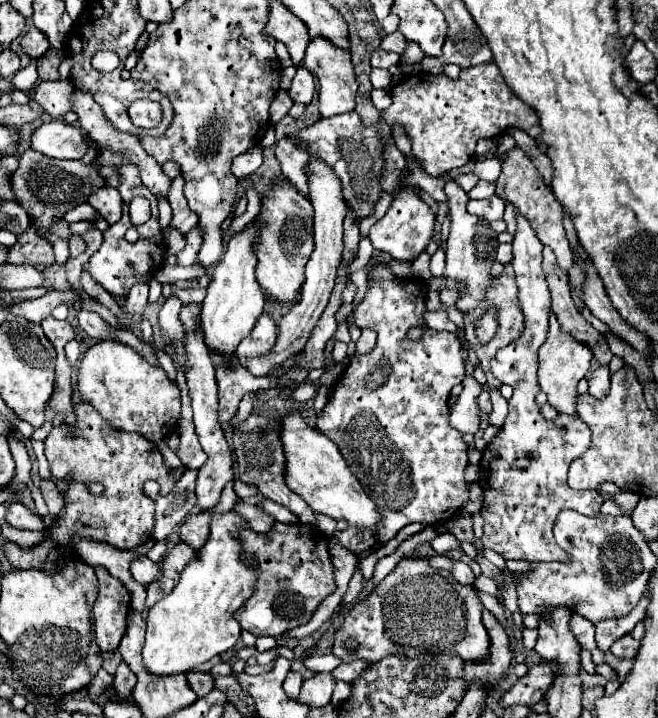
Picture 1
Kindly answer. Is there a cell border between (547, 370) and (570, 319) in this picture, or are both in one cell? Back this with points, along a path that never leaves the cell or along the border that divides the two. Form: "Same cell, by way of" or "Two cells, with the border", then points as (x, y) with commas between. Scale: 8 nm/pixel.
Two cells, with the border (550, 314), (554, 314), (558, 319), (562, 332), (569, 334), (574, 340), (589, 346), (593, 357)

